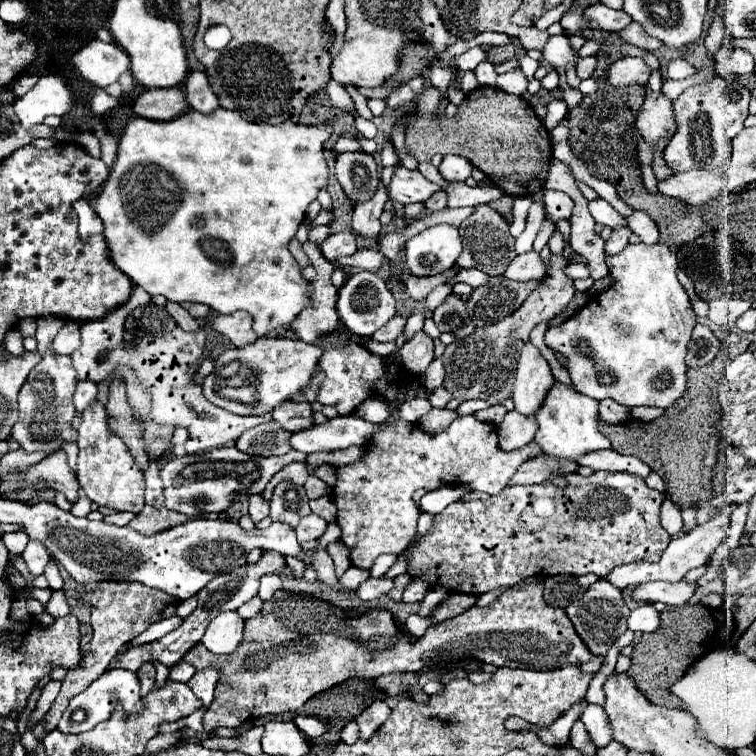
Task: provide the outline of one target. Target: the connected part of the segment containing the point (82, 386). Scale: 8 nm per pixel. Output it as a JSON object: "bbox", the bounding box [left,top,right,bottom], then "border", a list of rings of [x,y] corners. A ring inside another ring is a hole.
{"bbox":[74,381,96,411],"border":[[[78,381],[76,383],[76,393],[74,393],[74,405],[78,411],[86,409],[88,403],[94,403],[96,401],[96,385],[92,381]]]}

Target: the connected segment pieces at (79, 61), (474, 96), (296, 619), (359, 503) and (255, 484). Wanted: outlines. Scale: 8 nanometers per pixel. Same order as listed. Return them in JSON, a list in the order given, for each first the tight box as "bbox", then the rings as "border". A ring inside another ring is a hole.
[{"bbox":[70,39,130,87],"border":[[[100,39],[88,41],[70,57],[70,63],[94,87],[108,87],[130,69],[129,56],[118,45],[104,43]]]},{"bbox":[406,87,552,197],"border":[[[426,87],[414,109],[414,119],[410,121],[406,129],[406,147],[418,161],[430,161],[432,155],[460,155],[466,157],[476,169],[480,169],[494,185],[498,185],[504,193],[510,193],[514,197],[524,197],[540,191],[546,181],[548,165],[552,161],[552,139],[544,123],[536,117],[534,107],[518,97],[500,91],[498,87],[478,87],[472,93],[464,97],[464,101],[458,105],[458,111],[454,117],[446,117],[446,113],[438,109],[440,103],[440,91],[436,87]]]},{"bbox":[184,581,592,733],"border":[[[536,581],[524,587],[512,587],[502,591],[490,605],[486,607],[470,607],[458,617],[446,619],[430,627],[424,637],[416,643],[410,641],[394,623],[390,611],[386,609],[370,609],[358,617],[348,617],[340,607],[326,603],[318,597],[292,593],[278,589],[278,595],[272,595],[270,603],[264,601],[260,613],[254,619],[246,619],[244,639],[238,649],[230,655],[210,655],[200,643],[194,645],[184,661],[192,663],[196,669],[214,667],[220,671],[220,681],[216,685],[214,701],[206,709],[204,729],[210,733],[216,727],[238,727],[240,721],[262,717],[262,715],[278,715],[278,713],[296,713],[302,705],[314,695],[328,691],[334,685],[340,685],[348,679],[376,679],[384,673],[394,671],[424,671],[434,665],[444,665],[452,661],[474,659],[482,663],[492,663],[496,667],[526,667],[526,669],[556,669],[566,663],[582,665],[592,659],[590,651],[578,637],[572,621],[568,619],[564,609],[550,607],[542,599],[544,581]]]},{"bbox":[332,415,542,569],"border":[[[464,415],[464,417],[454,419],[448,429],[444,429],[442,433],[436,433],[436,435],[422,431],[418,427],[418,423],[408,423],[404,419],[398,419],[394,423],[382,423],[372,433],[372,439],[368,441],[368,447],[366,447],[362,459],[358,459],[356,463],[350,463],[350,465],[336,467],[338,481],[332,487],[332,499],[338,507],[336,523],[342,531],[340,541],[348,547],[352,565],[370,569],[376,559],[376,551],[400,555],[406,547],[412,545],[412,541],[416,539],[416,523],[420,517],[420,511],[416,509],[416,505],[412,501],[412,493],[416,489],[434,491],[442,485],[466,485],[472,491],[484,491],[488,495],[498,495],[508,485],[508,481],[516,473],[516,469],[524,461],[534,459],[538,455],[542,455],[542,449],[534,441],[530,441],[528,445],[514,449],[514,451],[502,451],[498,447],[496,425],[478,421],[474,415]]]},{"bbox":[162,447,306,517],"border":[[[224,447],[184,457],[170,459],[162,471],[164,487],[164,507],[184,513],[188,517],[200,517],[206,513],[226,511],[240,495],[258,495],[264,491],[268,481],[286,465],[294,461],[304,461],[306,455],[300,451],[290,451],[282,457],[254,457],[236,451],[236,447]]]}]

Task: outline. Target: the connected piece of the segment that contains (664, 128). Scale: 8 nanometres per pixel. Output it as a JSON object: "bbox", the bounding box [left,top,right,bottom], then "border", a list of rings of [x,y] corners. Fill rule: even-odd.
{"bbox":[636,97,676,151],"border":[[[666,97],[658,99],[644,99],[644,105],[636,117],[636,127],[640,129],[642,137],[646,137],[656,151],[656,143],[662,137],[672,137],[676,131],[672,101]]]}

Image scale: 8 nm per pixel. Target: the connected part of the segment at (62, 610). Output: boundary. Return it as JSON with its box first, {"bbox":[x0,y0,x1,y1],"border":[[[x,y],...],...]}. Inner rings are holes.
{"bbox":[46,591,68,617],"border":[[[52,591],[52,597],[46,605],[46,613],[50,613],[52,617],[64,617],[68,615],[68,603],[66,603],[66,597],[64,597],[64,591]]]}

